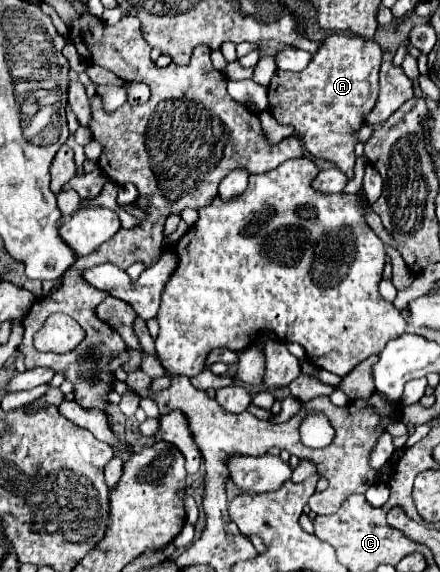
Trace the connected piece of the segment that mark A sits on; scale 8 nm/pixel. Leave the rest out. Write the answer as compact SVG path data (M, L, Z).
M329 35L323 41L317 55L313 55L311 63L303 71L291 73L291 71L279 69L273 75L269 83L269 109L267 111L271 111L277 123L293 125L295 135L303 141L305 149L313 157L323 157L331 161L333 165L337 165L339 169L343 169L347 175L351 175L353 165L355 165L353 149L359 143L355 133L365 123L365 113L369 113L369 109L373 109L373 105L377 103L381 61L383 61L383 51L375 41L355 37L355 35Z

